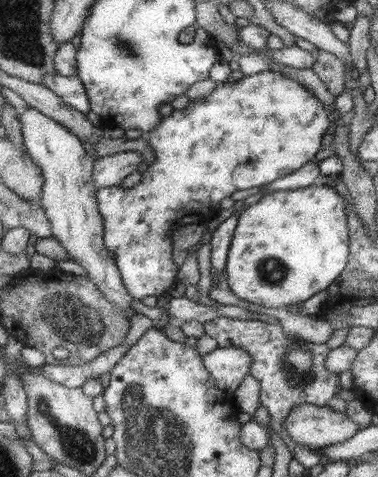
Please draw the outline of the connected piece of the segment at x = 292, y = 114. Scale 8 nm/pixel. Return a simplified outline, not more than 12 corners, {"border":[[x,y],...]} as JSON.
{"border":[[259,71],[149,132],[139,183],[97,189],[134,301],[175,279],[171,231],[299,170],[327,111]]}

